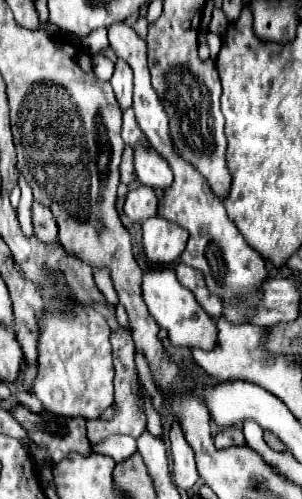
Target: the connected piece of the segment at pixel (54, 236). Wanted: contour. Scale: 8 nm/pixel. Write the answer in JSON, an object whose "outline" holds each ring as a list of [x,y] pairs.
{"outline":[[[40,203],[32,205],[34,213],[34,237],[42,243],[56,243],[58,241],[58,227],[52,217],[52,211]]]}

